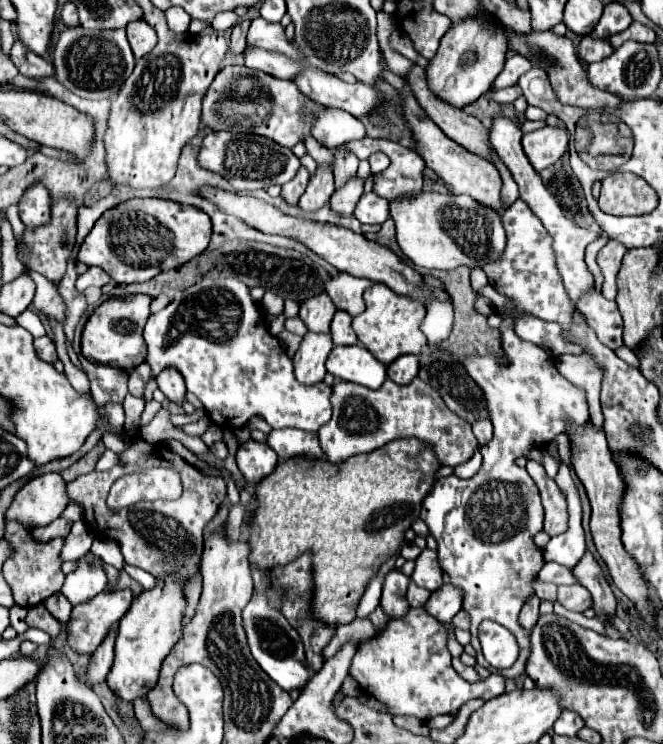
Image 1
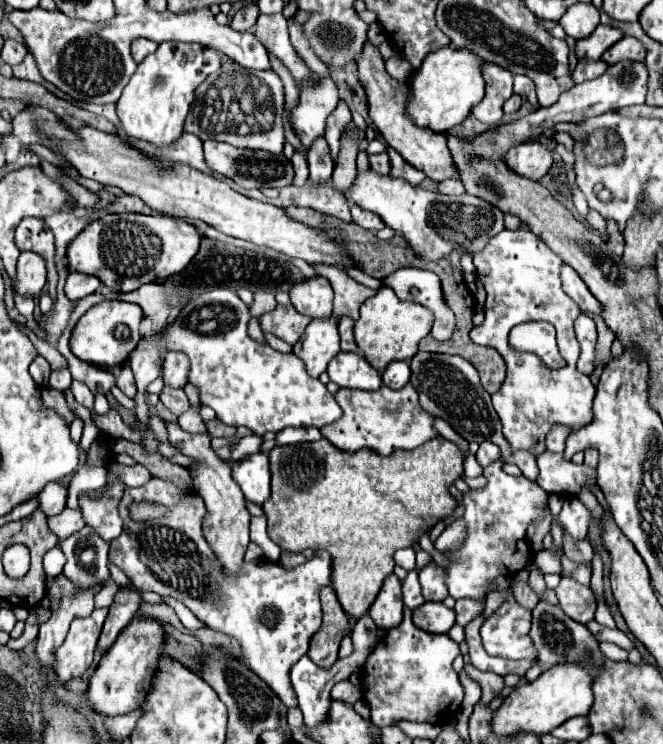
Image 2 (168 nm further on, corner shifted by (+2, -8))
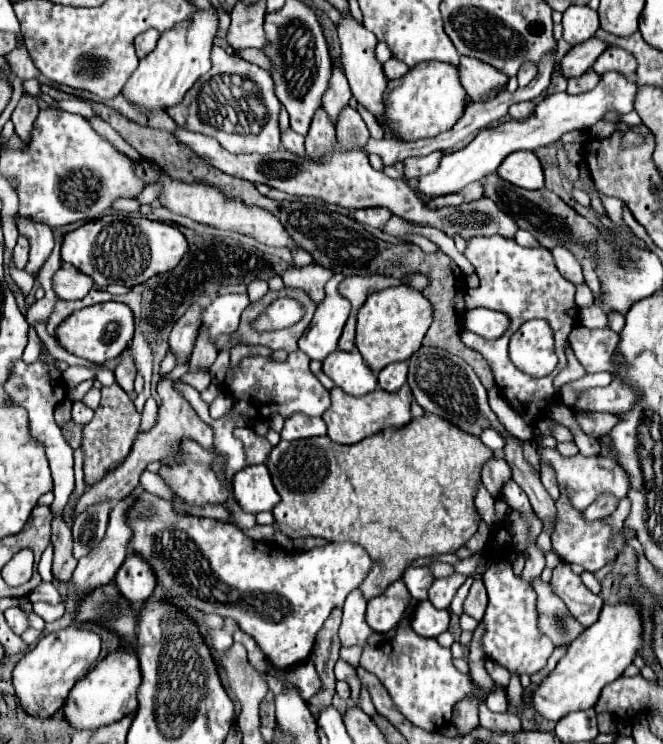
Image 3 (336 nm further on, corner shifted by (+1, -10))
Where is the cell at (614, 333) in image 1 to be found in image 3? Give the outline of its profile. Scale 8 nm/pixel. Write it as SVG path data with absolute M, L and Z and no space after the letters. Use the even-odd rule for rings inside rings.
M554 246L550 252L554 256L554 262L556 262L558 272L566 280L570 280L572 284L582 284L584 282L584 278L582 278L582 266L578 264L576 256L566 246Z

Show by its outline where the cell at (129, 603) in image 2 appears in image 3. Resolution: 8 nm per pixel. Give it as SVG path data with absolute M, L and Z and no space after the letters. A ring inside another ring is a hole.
M136 552L128 554L122 568L116 572L116 584L120 592L130 600L130 602L144 602L152 596L156 588L156 576L150 570L150 564L142 560Z

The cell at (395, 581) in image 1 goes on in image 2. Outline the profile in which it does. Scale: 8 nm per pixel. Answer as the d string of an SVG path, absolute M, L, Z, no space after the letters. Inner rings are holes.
M389 574L381 586L381 592L373 606L369 608L369 616L373 616L375 624L381 630L389 630L397 626L403 618L403 600L401 600L401 582L395 574Z

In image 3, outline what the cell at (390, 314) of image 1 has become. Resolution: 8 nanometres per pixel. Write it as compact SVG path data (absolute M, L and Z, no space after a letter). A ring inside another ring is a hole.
M410 286L386 288L380 292L372 292L358 312L356 324L356 348L360 350L366 364L372 372L380 372L384 366L392 362L408 360L420 346L426 330L432 322L430 302Z

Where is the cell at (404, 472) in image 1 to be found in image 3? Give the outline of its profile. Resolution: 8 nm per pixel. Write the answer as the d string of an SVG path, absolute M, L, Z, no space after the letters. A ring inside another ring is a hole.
M424 414L412 418L402 428L386 428L376 436L360 440L352 446L332 442L328 436L284 442L272 448L266 466L282 500L272 514L280 530L290 536L316 536L328 542L356 542L374 560L374 568L362 582L360 590L366 600L380 596L392 582L400 580L404 570L416 558L432 558L462 548L476 532L480 514L476 512L474 496L480 486L482 466L494 452L480 438L456 428L448 420Z

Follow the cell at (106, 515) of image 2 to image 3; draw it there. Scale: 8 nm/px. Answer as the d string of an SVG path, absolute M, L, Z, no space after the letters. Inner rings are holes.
M118 384L102 386L100 406L96 408L90 424L86 424L82 430L80 448L84 452L84 482L86 482L86 486L92 486L94 482L102 480L102 476L106 476L108 468L122 464L122 460L128 456L132 442L138 434L138 426L140 426L140 414L136 412L130 396Z

